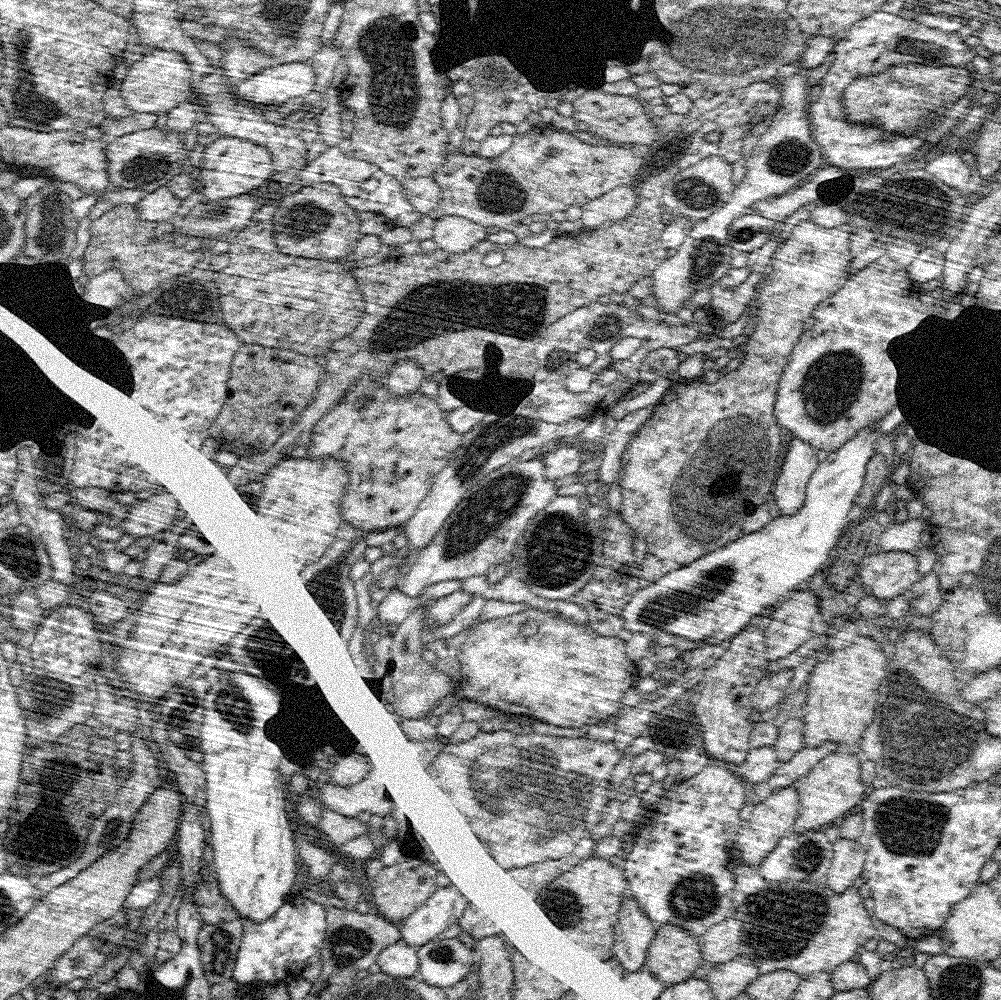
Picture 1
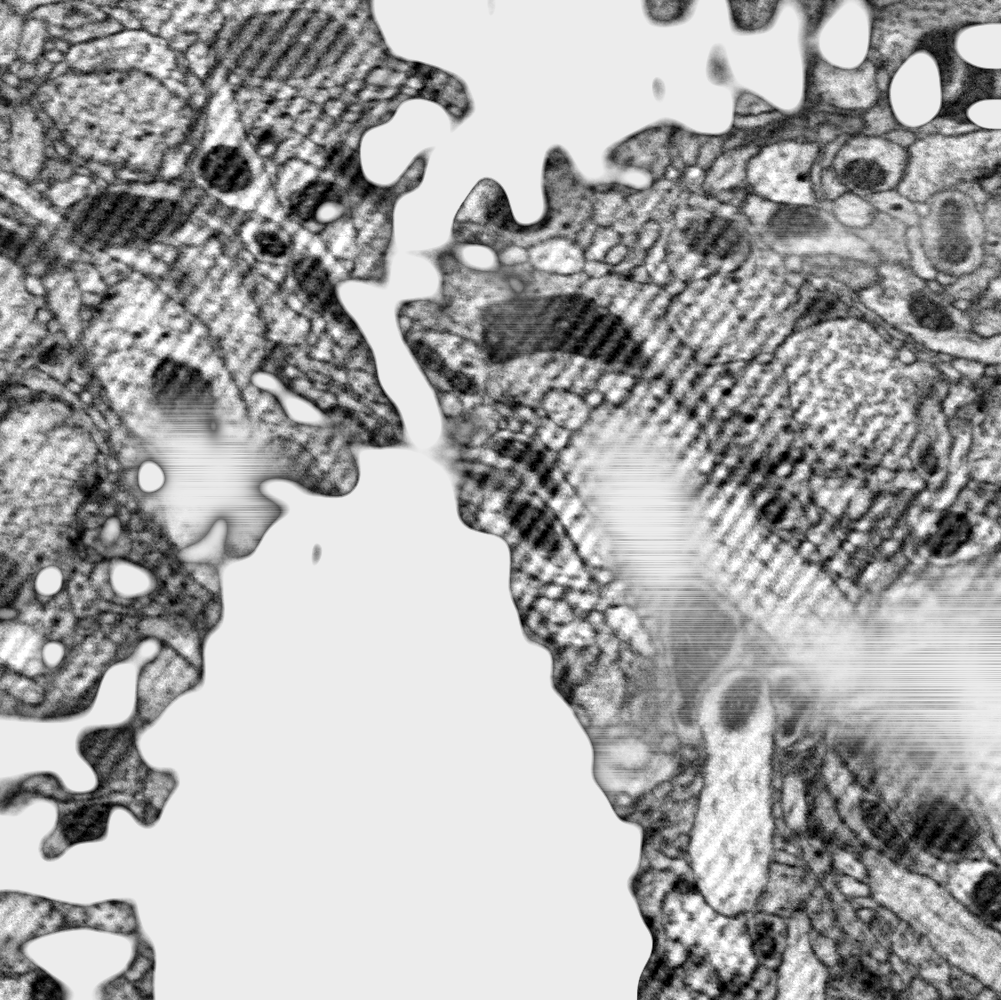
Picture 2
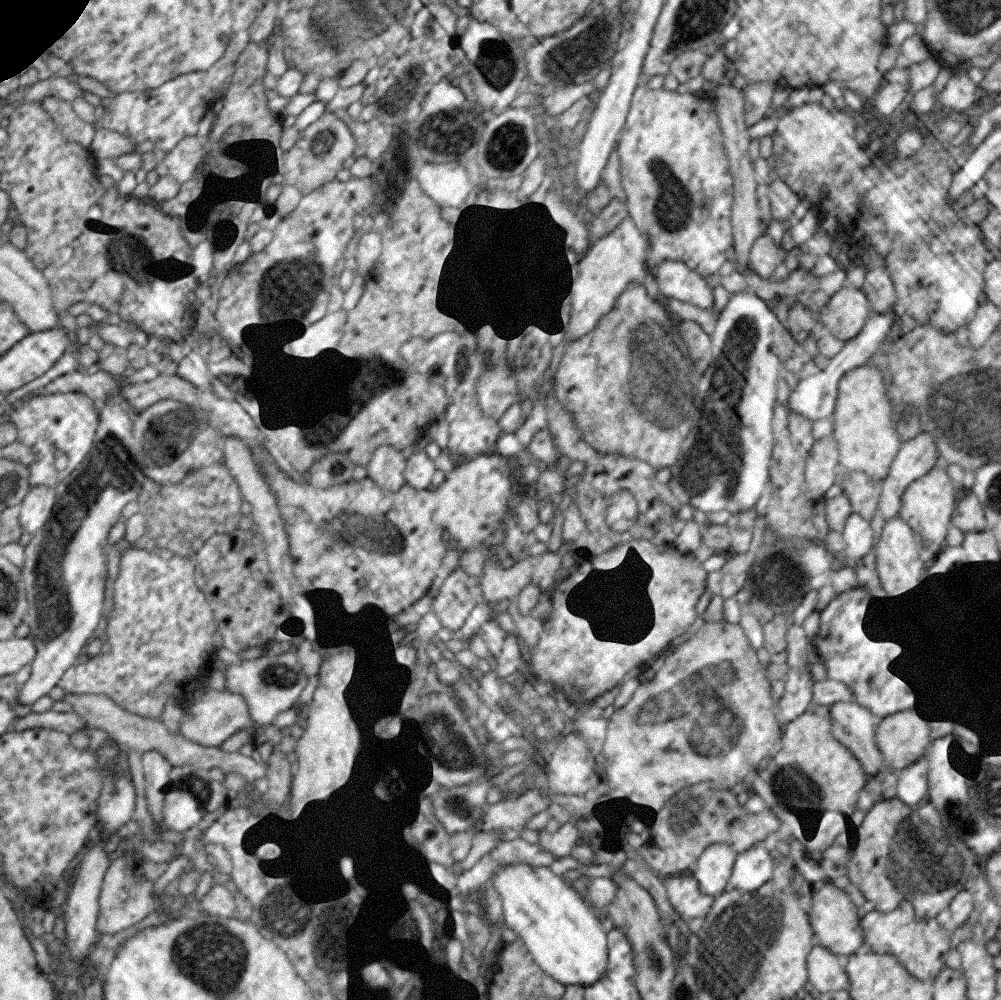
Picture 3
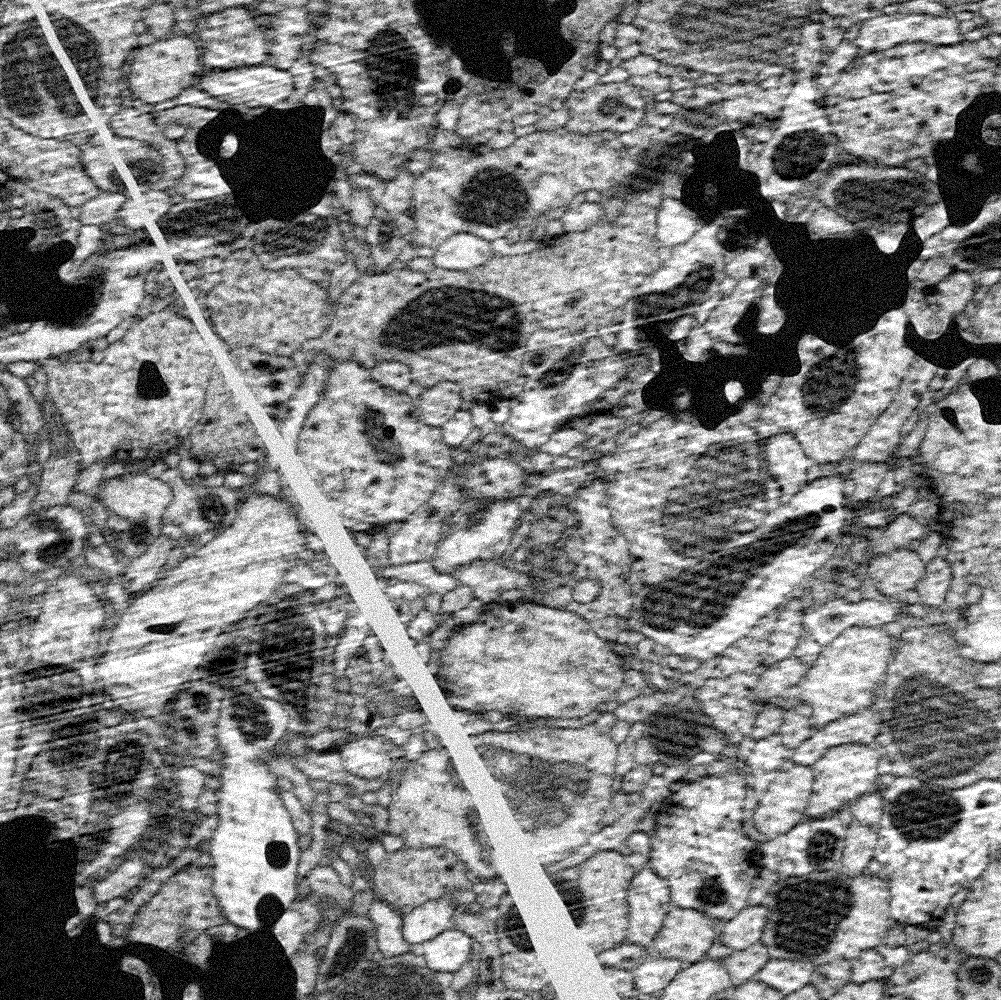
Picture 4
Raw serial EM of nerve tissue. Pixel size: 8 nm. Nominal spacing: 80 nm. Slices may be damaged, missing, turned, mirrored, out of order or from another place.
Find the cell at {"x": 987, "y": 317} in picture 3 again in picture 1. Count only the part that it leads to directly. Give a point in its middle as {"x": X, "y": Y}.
{"x": 983, "y": 686}

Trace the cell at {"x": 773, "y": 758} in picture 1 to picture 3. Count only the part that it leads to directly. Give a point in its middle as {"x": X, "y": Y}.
{"x": 857, "y": 535}

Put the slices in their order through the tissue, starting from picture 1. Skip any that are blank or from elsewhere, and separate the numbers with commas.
1, 2, 4, 3

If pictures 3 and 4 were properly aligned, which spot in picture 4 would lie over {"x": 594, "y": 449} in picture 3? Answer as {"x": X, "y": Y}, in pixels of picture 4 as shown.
{"x": 608, "y": 520}

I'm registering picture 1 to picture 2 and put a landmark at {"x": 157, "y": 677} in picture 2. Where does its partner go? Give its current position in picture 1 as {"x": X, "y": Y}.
{"x": 853, "y": 668}

